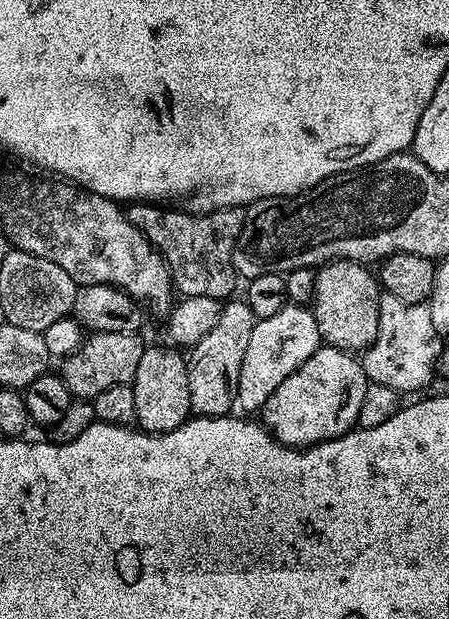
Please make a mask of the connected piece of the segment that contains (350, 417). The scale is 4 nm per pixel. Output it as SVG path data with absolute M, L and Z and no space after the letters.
M322 346L315 354L311 354L311 358L307 358L307 362L303 362L303 366L299 366L295 374L291 374L291 378L286 378L275 389L271 398L267 398L265 405L259 409L260 423L280 444L286 444L288 448L312 448L315 444L322 444L325 440L333 440L345 432L353 431L368 383L366 372L356 355Z

